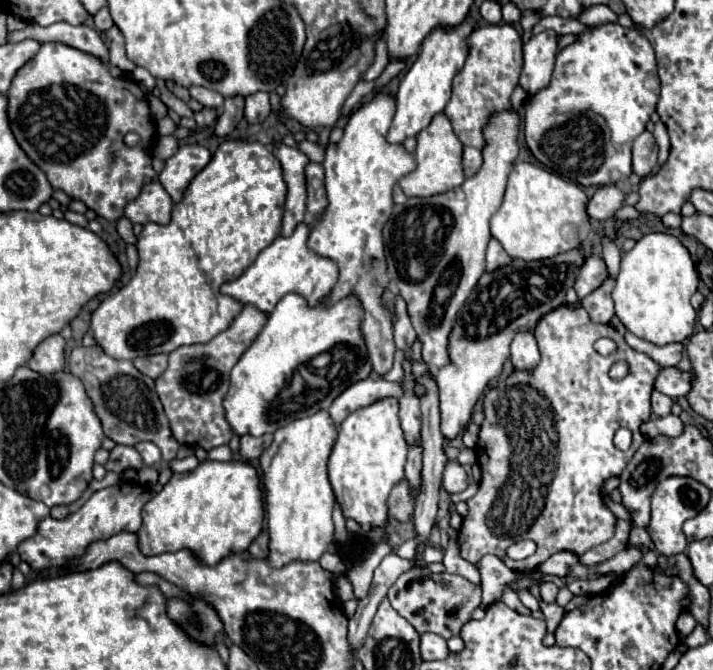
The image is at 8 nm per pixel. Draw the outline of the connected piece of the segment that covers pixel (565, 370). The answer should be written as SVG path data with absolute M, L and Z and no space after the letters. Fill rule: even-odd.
M580 305L556 307L540 319L534 335L542 355L540 363L534 369L514 371L506 379L506 385L496 387L498 393L484 395L484 423L474 449L482 469L482 479L478 493L466 501L468 515L464 517L458 533L460 555L466 561L476 563L482 555L492 553L498 555L512 571L532 571L558 551L582 555L590 547L600 545L614 535L616 517L612 517L612 511L604 505L600 487L606 479L624 471L644 441L640 425L650 419L650 393L660 373L660 365L650 355L628 347L624 337L612 325L592 323L586 309ZM600 337L614 339L618 343L618 351L608 357L596 353L594 343ZM618 361L628 363L628 375L622 381L612 381L608 371ZM620 427L634 433L634 441L628 451L614 447L612 439ZM522 539L536 541L536 553L524 561L508 559L506 547Z

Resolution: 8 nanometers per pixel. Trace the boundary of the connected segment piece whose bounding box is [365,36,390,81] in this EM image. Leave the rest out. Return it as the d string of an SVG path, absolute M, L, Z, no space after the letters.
M382 36L375 44L375 59L365 72L365 79L367 81L372 81L378 78L389 62L390 58L388 55L385 38Z

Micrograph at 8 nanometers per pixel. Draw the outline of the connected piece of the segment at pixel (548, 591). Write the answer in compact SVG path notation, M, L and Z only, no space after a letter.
M550 581L540 583L540 597L542 597L546 603L554 603L556 593L558 593L558 587L556 587L554 583L550 583Z

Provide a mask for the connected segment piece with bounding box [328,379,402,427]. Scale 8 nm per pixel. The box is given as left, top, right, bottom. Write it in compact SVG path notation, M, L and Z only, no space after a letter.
M362 379L356 381L352 387L348 387L344 393L340 393L332 407L328 409L334 425L338 427L352 411L366 407L378 399L384 397L400 397L400 385L396 383L388 383L384 379Z

